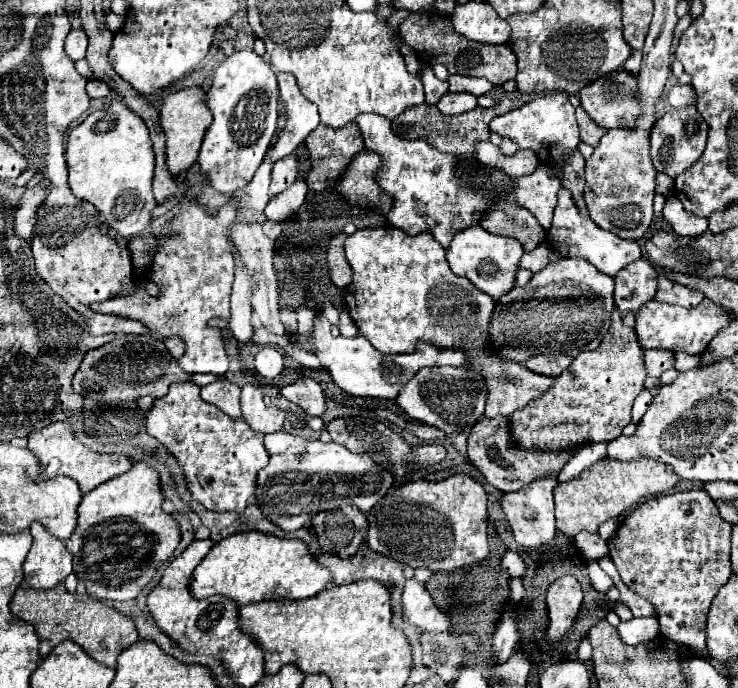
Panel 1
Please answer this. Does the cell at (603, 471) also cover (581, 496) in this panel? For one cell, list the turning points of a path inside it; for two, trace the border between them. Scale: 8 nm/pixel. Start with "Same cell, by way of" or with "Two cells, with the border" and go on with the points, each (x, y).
Same cell, by way of (594, 473)

